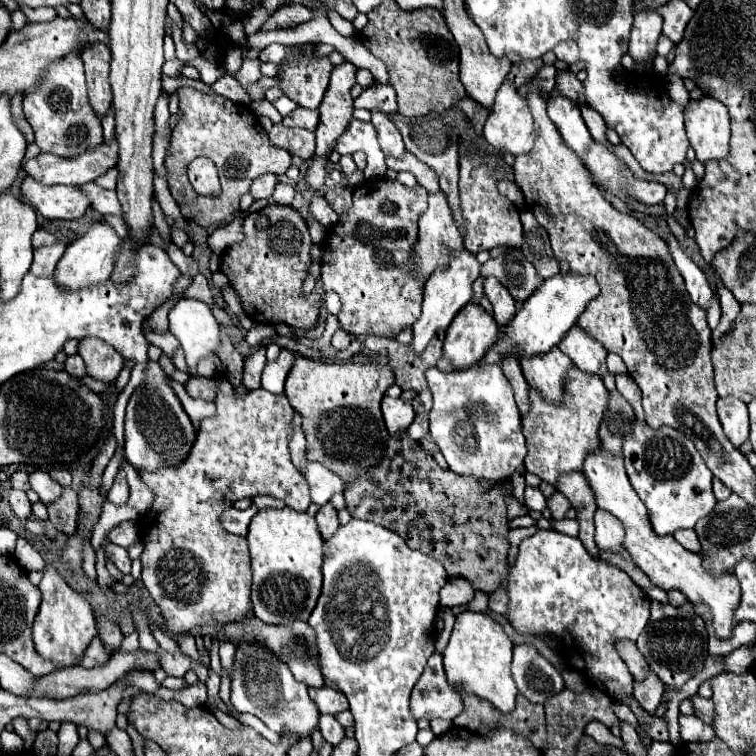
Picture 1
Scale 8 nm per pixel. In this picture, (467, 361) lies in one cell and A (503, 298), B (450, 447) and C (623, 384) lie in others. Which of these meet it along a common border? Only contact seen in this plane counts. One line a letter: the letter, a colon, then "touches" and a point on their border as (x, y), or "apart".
A: touches (495, 321)
B: touches (466, 368)
C: apart

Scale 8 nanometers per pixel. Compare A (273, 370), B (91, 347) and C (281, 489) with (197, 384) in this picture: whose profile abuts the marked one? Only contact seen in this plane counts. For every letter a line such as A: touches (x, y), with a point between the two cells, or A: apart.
A: apart
B: apart
C: touches (218, 388)

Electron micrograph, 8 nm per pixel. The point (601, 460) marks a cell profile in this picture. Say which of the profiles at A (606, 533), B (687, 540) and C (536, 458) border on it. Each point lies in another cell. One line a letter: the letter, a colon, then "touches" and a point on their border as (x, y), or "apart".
A: touches (618, 519)
B: touches (683, 546)
C: touches (585, 457)

